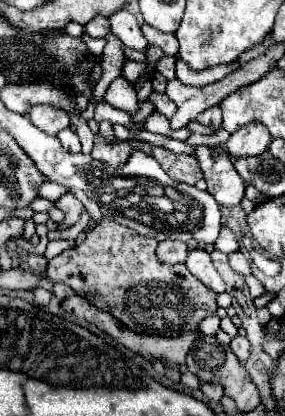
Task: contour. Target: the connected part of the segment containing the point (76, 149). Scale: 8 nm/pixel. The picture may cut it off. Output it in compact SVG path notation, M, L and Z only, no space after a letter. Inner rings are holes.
M66 127L66 129L64 129L62 133L58 133L56 137L60 139L62 147L68 149L68 153L80 153L80 141L78 141L78 135L76 135L72 129Z

